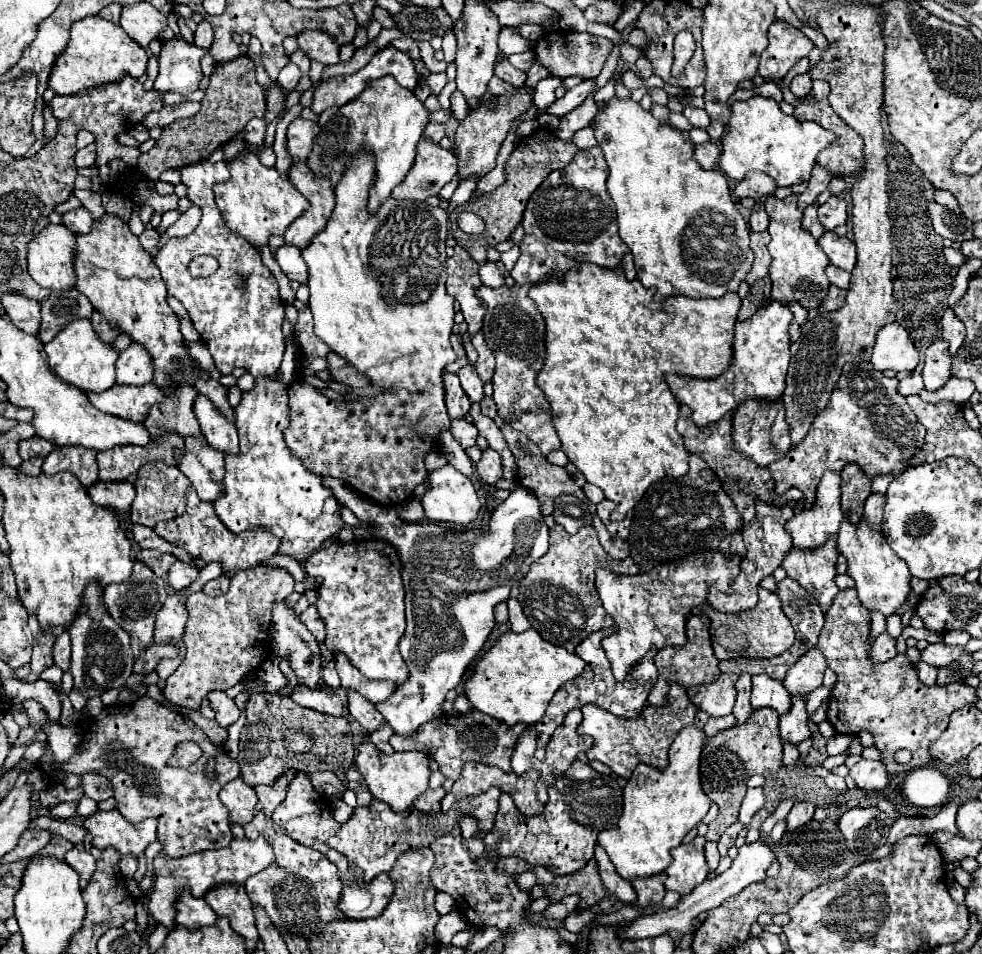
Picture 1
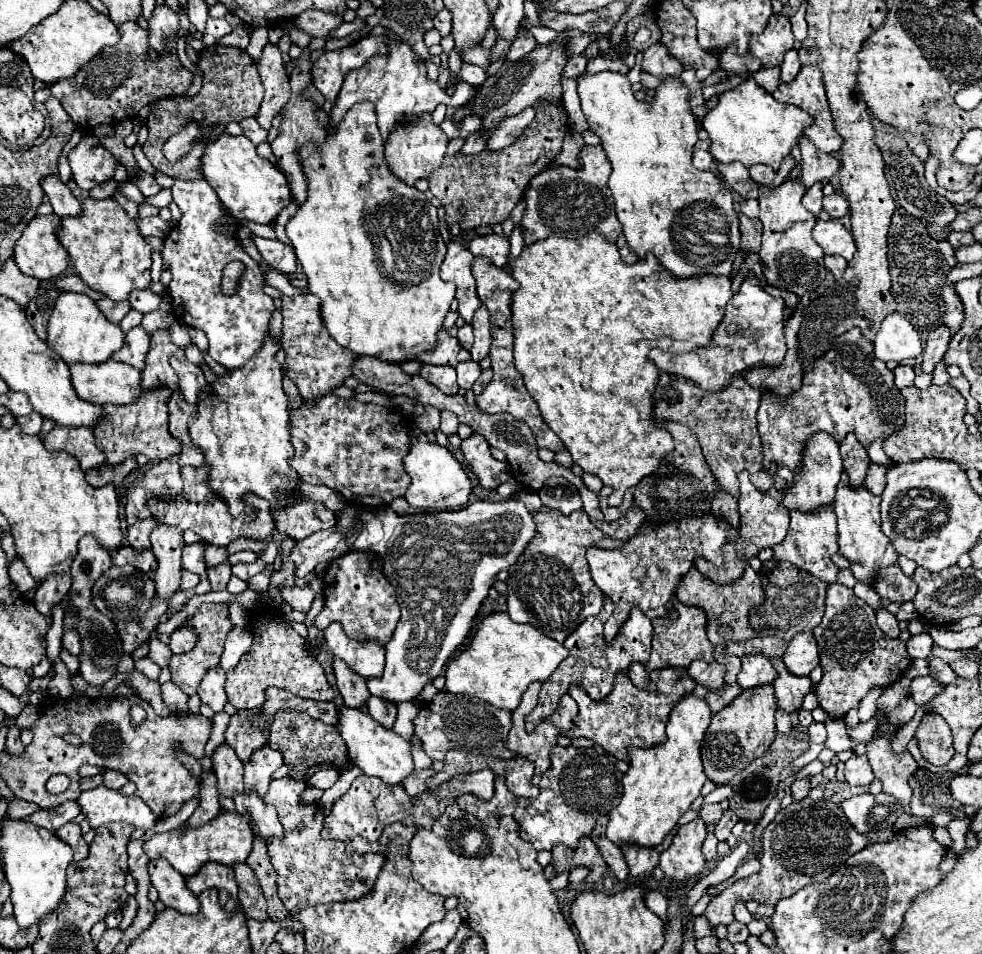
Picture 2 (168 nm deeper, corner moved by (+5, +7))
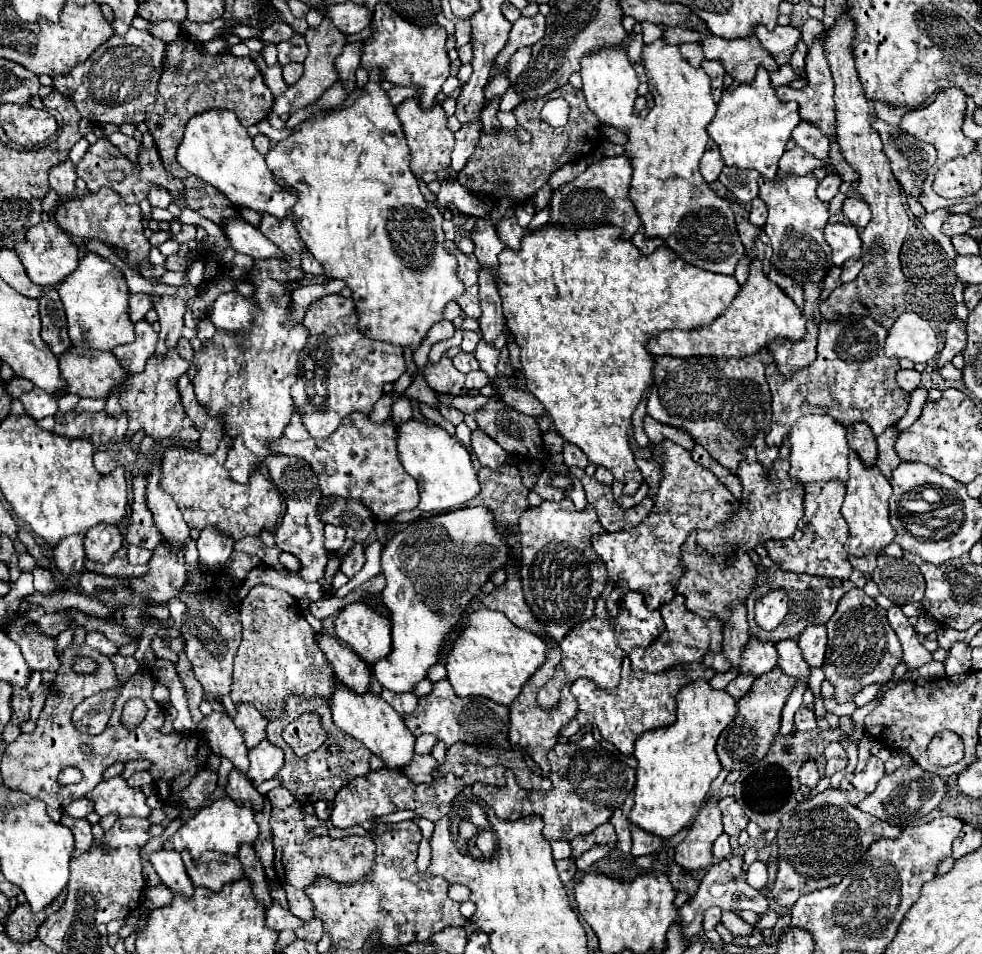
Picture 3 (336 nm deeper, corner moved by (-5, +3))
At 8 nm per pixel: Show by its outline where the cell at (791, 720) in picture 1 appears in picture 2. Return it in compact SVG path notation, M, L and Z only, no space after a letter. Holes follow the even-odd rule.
M774 659L772 665L778 671L778 677L774 681L774 691L776 691L776 701L778 707L782 711L796 713L802 709L802 699L804 695L810 691L810 677L796 677L792 673L788 673L786 665L782 663L782 659Z

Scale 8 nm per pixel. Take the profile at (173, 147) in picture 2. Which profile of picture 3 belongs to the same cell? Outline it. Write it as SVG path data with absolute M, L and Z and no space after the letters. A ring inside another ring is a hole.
M210 109L192 117L186 123L184 141L178 147L176 159L188 173L194 173L202 181L220 189L236 207L242 205L258 213L288 217L296 203L296 193L292 193L292 189L284 189L272 181L264 155L254 149L246 127L242 127L238 117L228 109Z

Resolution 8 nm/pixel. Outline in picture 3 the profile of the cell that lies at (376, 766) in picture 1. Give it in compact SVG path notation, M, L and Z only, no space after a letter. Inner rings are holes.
M336 677L336 691L330 697L330 709L332 709L332 719L334 723L360 743L364 743L374 755L382 757L386 767L390 769L404 769L414 755L414 739L412 733L408 733L408 727L404 725L404 719L400 713L396 713L380 695L366 691L366 693L356 693L348 687L344 687Z

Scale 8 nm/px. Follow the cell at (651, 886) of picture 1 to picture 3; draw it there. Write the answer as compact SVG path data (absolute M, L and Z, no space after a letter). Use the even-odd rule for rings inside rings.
M632 825L632 855L634 857L650 855L658 847L662 847L662 839L660 837L656 837L652 833L644 833L638 825Z

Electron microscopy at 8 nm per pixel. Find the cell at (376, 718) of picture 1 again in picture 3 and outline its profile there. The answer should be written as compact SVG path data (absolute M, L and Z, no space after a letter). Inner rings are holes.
M320 631L314 637L316 637L320 649L330 659L336 677L356 693L368 691L370 669L368 669L368 665L364 665L364 661L360 661L360 657L356 657L356 653L352 653L352 649L348 649L348 645L340 643L336 637L332 637L326 631Z

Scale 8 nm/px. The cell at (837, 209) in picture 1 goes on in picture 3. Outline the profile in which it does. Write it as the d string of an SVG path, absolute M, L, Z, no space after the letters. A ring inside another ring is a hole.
M848 197L844 201L844 207L842 207L842 215L856 227L866 227L870 223L870 207L866 205L866 201L858 199L858 197Z

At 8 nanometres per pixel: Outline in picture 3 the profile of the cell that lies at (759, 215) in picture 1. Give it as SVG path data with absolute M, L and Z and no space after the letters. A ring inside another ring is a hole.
M760 197L752 199L752 209L750 209L750 221L756 225L756 227L762 227L766 223L766 205Z

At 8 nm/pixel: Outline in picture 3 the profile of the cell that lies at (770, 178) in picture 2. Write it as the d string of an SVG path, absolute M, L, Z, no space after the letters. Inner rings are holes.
M795 146L793 149L785 151L781 157L778 176L782 177L788 173L802 176L818 167L820 167L820 161L816 161L816 157L812 157L810 153L804 153L804 149Z

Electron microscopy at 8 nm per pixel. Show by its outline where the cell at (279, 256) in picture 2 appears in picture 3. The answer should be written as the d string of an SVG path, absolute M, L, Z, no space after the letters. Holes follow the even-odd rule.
M242 217L240 221L224 221L224 225L220 227L224 229L234 251L250 255L254 259L268 259L268 257L284 255L272 241L268 241L268 237L264 237L256 227L246 223Z

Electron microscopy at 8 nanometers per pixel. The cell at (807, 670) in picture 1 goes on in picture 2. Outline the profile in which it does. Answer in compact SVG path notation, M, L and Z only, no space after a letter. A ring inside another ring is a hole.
M798 633L782 657L786 669L794 675L810 675L810 671L820 663L818 645L812 633Z

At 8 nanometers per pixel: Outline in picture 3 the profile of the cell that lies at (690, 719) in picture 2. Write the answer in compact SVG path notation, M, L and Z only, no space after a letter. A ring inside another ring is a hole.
M696 679L694 683L682 687L676 695L676 705L678 711L676 711L676 721L672 725L646 731L634 741L634 757L638 759L636 799L628 819L638 827L642 827L644 831L660 837L672 837L678 831L686 829L700 811L712 781L722 771L722 765L716 755L716 741L722 729L726 729L726 725L732 723L736 717L736 699L732 699L732 695L728 695L724 689L714 689L706 679Z

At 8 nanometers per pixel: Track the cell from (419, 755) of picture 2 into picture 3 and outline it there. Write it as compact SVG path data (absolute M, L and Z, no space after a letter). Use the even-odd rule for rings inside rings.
M432 735L416 737L416 753L430 753L434 743L436 743L436 737L432 737Z

